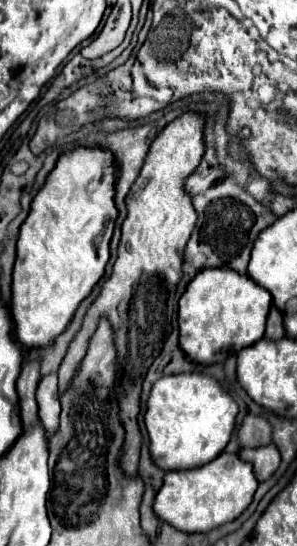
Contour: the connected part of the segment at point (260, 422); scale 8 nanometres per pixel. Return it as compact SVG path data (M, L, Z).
M248 414L238 430L240 446L266 446L272 442L272 424L264 416Z

